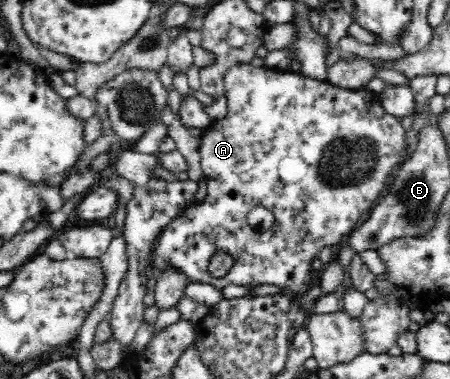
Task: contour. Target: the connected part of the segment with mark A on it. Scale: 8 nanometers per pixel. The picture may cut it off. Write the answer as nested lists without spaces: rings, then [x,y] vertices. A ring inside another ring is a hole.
[[[248,63],[236,64],[226,71],[224,95],[228,102],[226,116],[223,119],[213,121],[211,125],[203,130],[200,136],[199,151],[201,152],[203,177],[207,181],[207,196],[201,203],[196,202],[196,205],[193,205],[191,209],[187,209],[181,217],[177,217],[175,221],[165,226],[152,249],[150,257],[151,269],[156,268],[161,273],[161,271],[167,270],[170,265],[170,267],[175,267],[175,269],[181,270],[181,272],[189,276],[191,282],[205,283],[221,289],[227,285],[278,286],[285,289],[283,293],[297,298],[304,290],[311,263],[316,259],[316,255],[321,251],[321,248],[343,242],[348,234],[373,211],[373,207],[381,201],[381,197],[385,197],[384,193],[388,191],[390,182],[393,176],[396,175],[397,168],[403,165],[405,161],[409,161],[411,155],[407,157],[407,151],[405,151],[405,145],[407,145],[405,133],[407,129],[404,128],[399,118],[391,115],[384,108],[383,98],[380,97],[379,93],[375,94],[373,91],[367,90],[365,86],[357,89],[337,87],[328,81],[319,81],[307,77],[301,72],[290,70],[274,71],[267,67],[255,67]],[[258,206],[267,208],[275,216],[272,227],[266,232],[251,228],[247,223],[249,212]],[[221,253],[229,255],[230,259],[232,259],[232,264],[227,274],[215,278],[209,272],[209,264],[213,256],[221,255]]]

